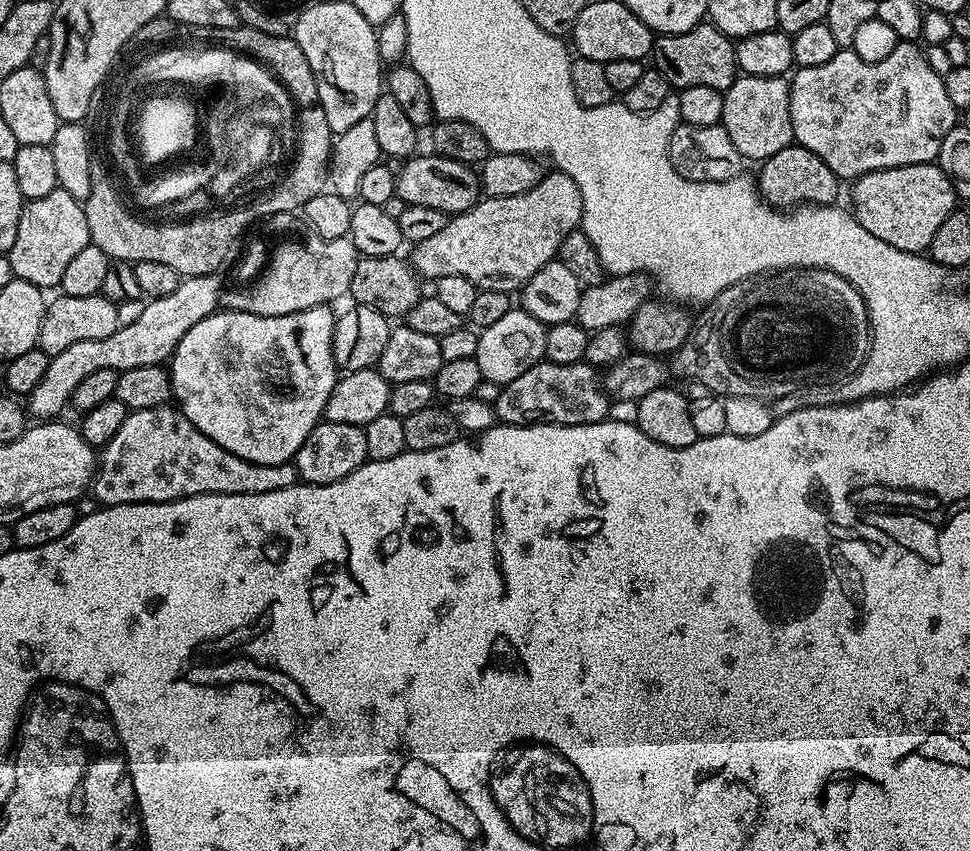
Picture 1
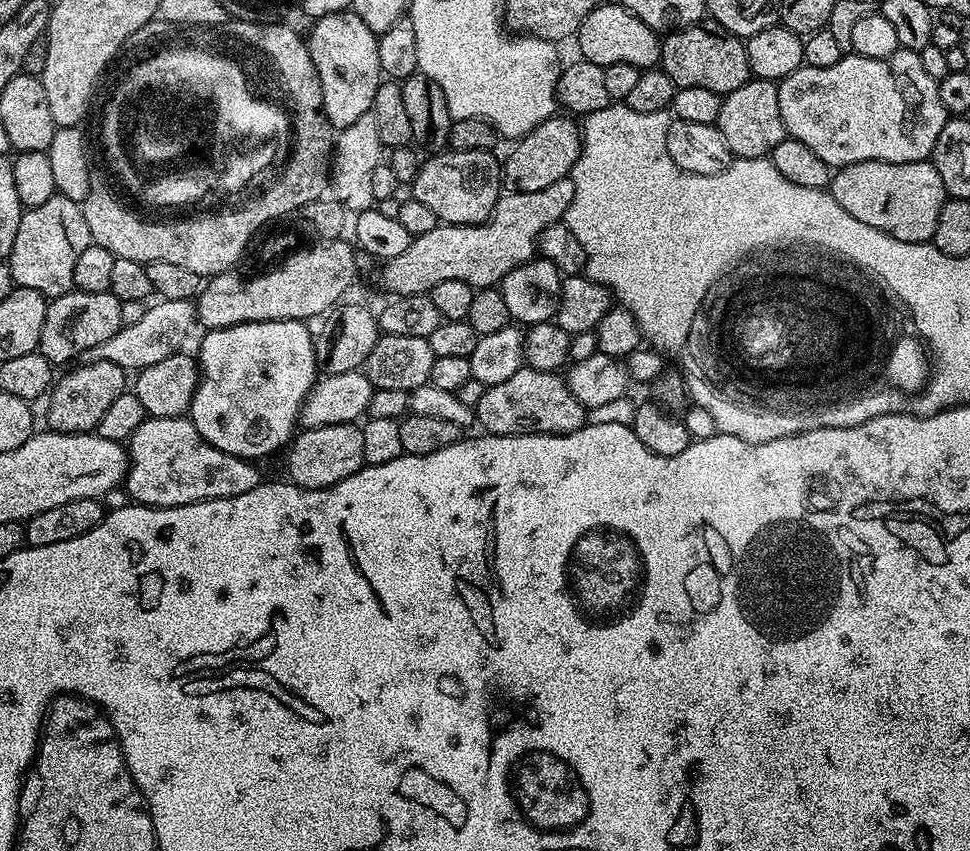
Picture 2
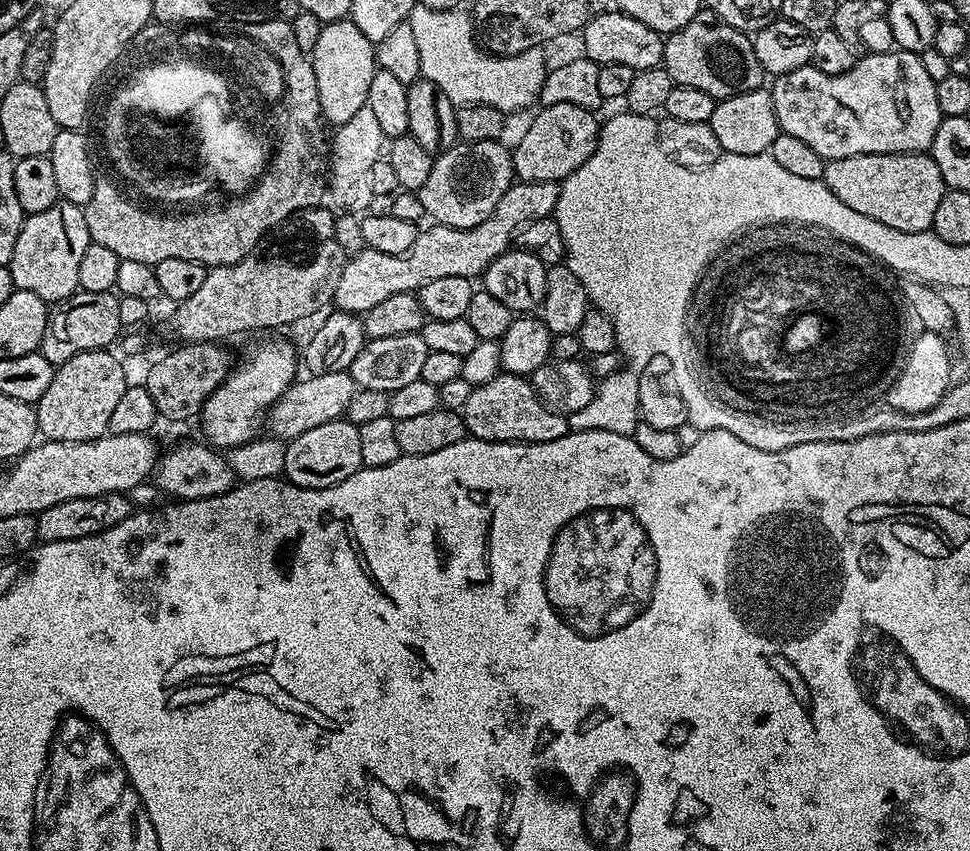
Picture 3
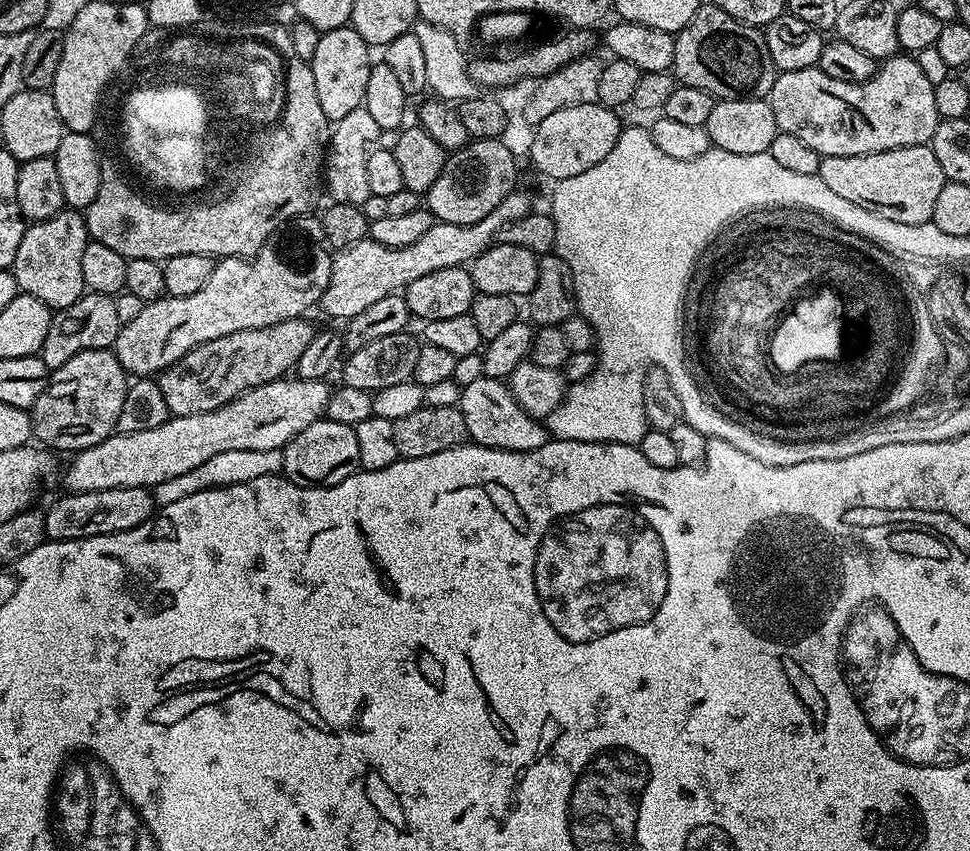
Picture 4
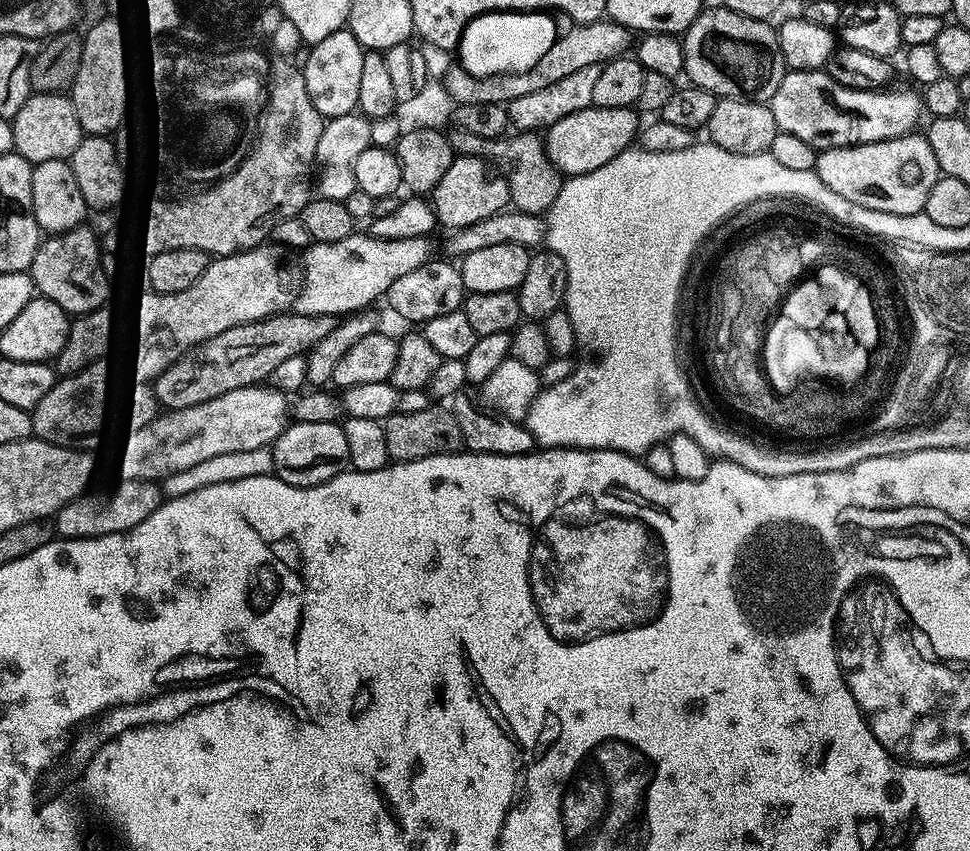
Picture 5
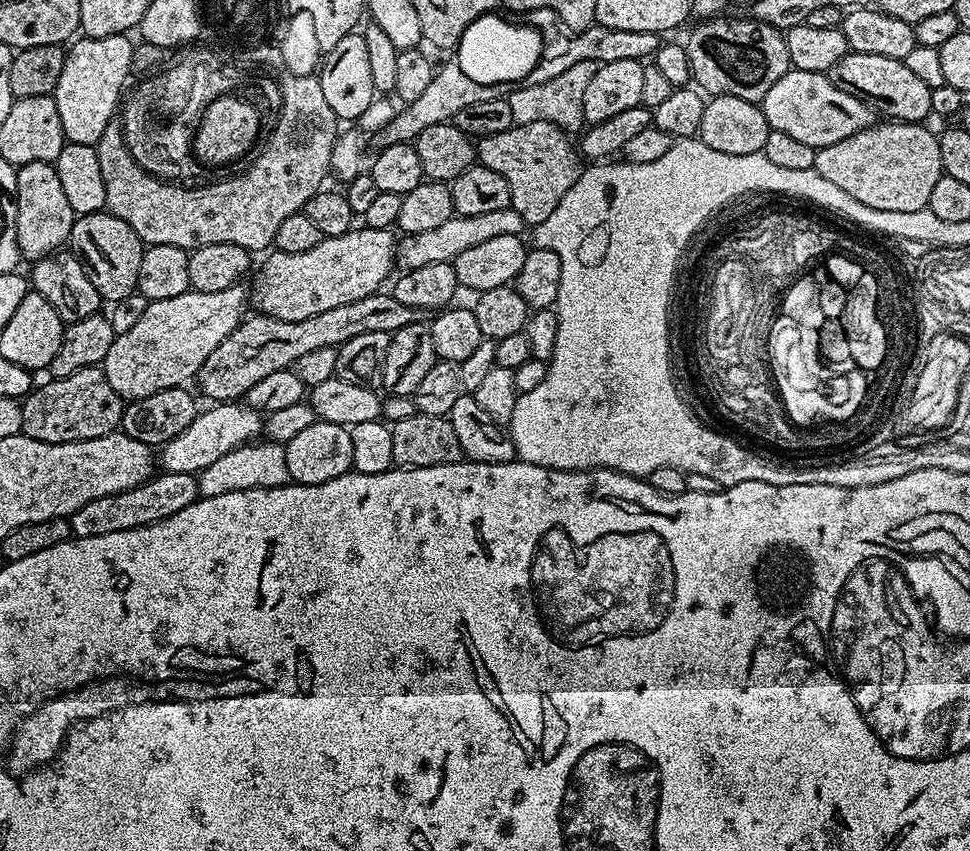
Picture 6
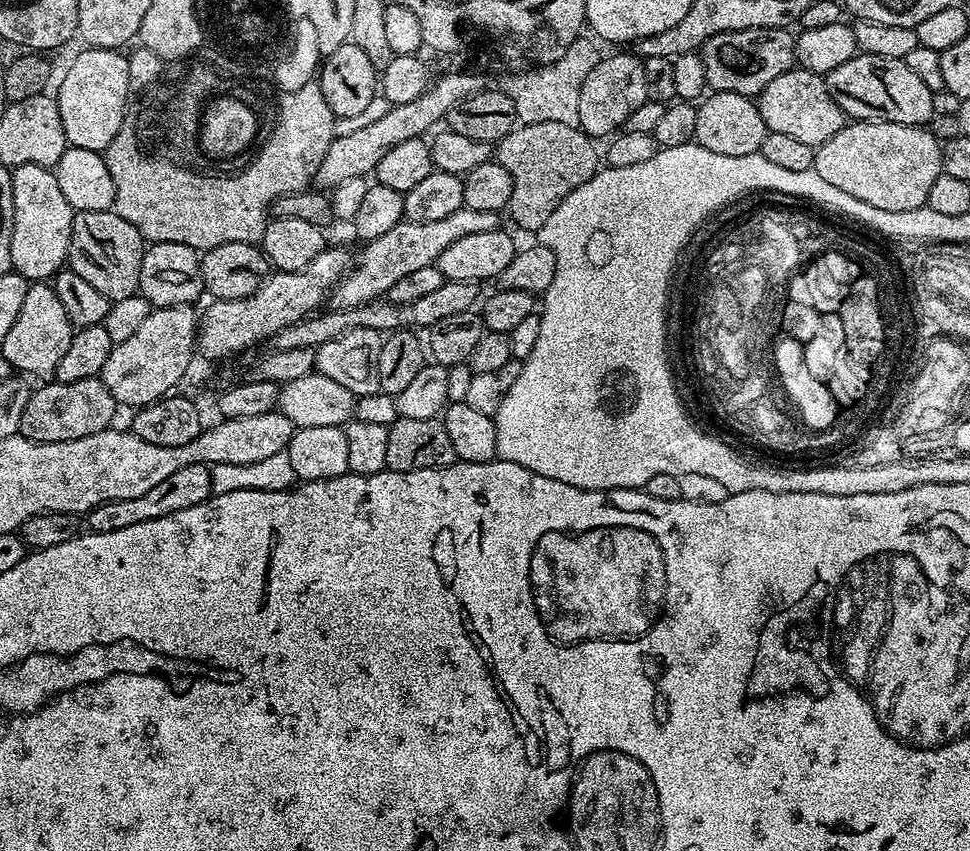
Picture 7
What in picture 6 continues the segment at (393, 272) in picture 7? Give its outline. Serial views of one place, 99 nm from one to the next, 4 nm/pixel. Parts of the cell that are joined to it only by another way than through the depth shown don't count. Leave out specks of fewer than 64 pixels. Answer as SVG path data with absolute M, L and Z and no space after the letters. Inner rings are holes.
M507 208L506 210L493 210L486 214L474 214L473 216L452 215L450 222L438 226L434 230L425 230L423 234L407 234L399 241L396 249L395 263L401 264L401 269L411 270L418 266L430 266L430 262L451 262L456 259L462 250L468 250L470 246L478 246L481 242L487 242L489 238L498 238L501 234L514 234L520 236L525 231L524 219L518 214L518 210Z

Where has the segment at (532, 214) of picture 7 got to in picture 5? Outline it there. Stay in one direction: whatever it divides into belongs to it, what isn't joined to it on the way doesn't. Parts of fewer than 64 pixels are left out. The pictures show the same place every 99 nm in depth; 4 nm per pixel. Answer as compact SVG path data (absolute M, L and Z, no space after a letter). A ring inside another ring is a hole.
M459 130L453 133L450 139L459 155L482 156L499 169L508 183L508 199L515 211L539 216L554 206L554 198L558 198L560 193L562 174L556 169L556 163L548 157L545 141L537 133L517 131L495 140L478 138L478 134Z

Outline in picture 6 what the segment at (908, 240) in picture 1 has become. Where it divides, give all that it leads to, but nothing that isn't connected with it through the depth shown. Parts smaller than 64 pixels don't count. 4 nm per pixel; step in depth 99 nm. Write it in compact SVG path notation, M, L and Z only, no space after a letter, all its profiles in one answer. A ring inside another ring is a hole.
M920 122L873 123L872 127L864 128L850 138L842 138L842 142L834 142L834 146L817 148L815 170L818 174L822 174L822 178L834 182L834 186L846 190L850 198L858 198L862 206L870 206L874 210L898 210L899 212L922 210L927 208L930 193L934 191L934 185L938 183L938 178L944 171L937 133L935 131L932 133L930 129L924 127L928 126Z

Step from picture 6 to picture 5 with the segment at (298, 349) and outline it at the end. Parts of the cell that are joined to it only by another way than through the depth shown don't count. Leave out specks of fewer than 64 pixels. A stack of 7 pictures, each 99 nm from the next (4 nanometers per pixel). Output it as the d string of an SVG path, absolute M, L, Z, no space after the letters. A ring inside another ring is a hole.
M289 310L283 314L268 316L258 322L250 322L242 326L234 326L226 330L214 339L208 341L199 349L200 361L196 364L196 369L188 376L188 381L180 388L180 396L185 405L201 404L210 402L210 398L218 398L222 394L230 394L230 390L242 390L243 388L255 388L263 385L267 378L275 377L278 366L288 358L303 356L311 353L314 346L318 346L327 335L335 330L338 323L334 316L311 316L302 314L295 310Z

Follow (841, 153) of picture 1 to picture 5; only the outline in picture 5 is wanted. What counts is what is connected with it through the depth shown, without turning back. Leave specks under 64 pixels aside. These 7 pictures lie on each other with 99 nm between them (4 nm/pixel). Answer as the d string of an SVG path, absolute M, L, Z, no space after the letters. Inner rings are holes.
M785 71L778 90L774 90L770 107L779 131L795 134L817 150L852 148L856 144L873 144L909 135L922 117L922 100L912 92L893 90L854 90L834 82L827 71Z

